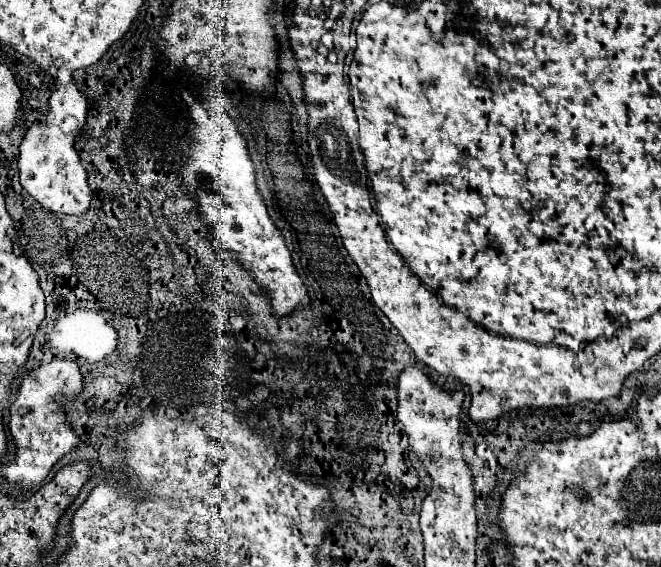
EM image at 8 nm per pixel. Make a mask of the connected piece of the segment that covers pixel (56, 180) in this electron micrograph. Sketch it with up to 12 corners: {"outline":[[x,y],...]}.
{"outline":[[56,79],[20,145],[20,183],[48,211],[92,203],[74,139],[88,103]]}

